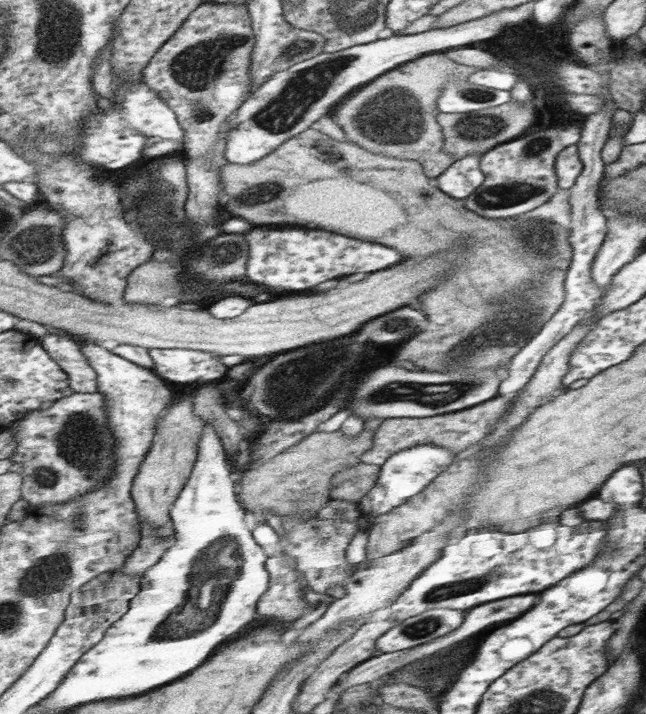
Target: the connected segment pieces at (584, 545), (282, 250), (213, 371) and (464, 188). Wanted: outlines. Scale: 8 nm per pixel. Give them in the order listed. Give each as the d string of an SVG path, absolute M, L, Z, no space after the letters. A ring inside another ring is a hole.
M592 520L576 526L546 523L520 533L501 532L497 528L486 532L468 532L466 536L463 533L446 545L441 556L413 579L408 588L389 605L392 610L389 617L402 622L436 608L470 610L484 602L542 592L566 576L590 566L602 555L618 550L609 544L608 536L608 524ZM464 582L474 586L460 594L460 584Z
M252 228L246 232L246 242L250 246L250 256L246 262L246 276L252 282L282 288L282 290L308 290L320 282L356 274L356 272L376 272L394 266L402 256L388 246L362 242L346 236L338 236L324 230L300 230L300 228Z
M152 349L152 370L175 384L203 384L226 378L229 370L221 362L222 356L204 350Z
M474 153L456 159L444 174L436 178L440 190L458 201L465 201L469 198L485 180L484 173L479 167L482 155Z

